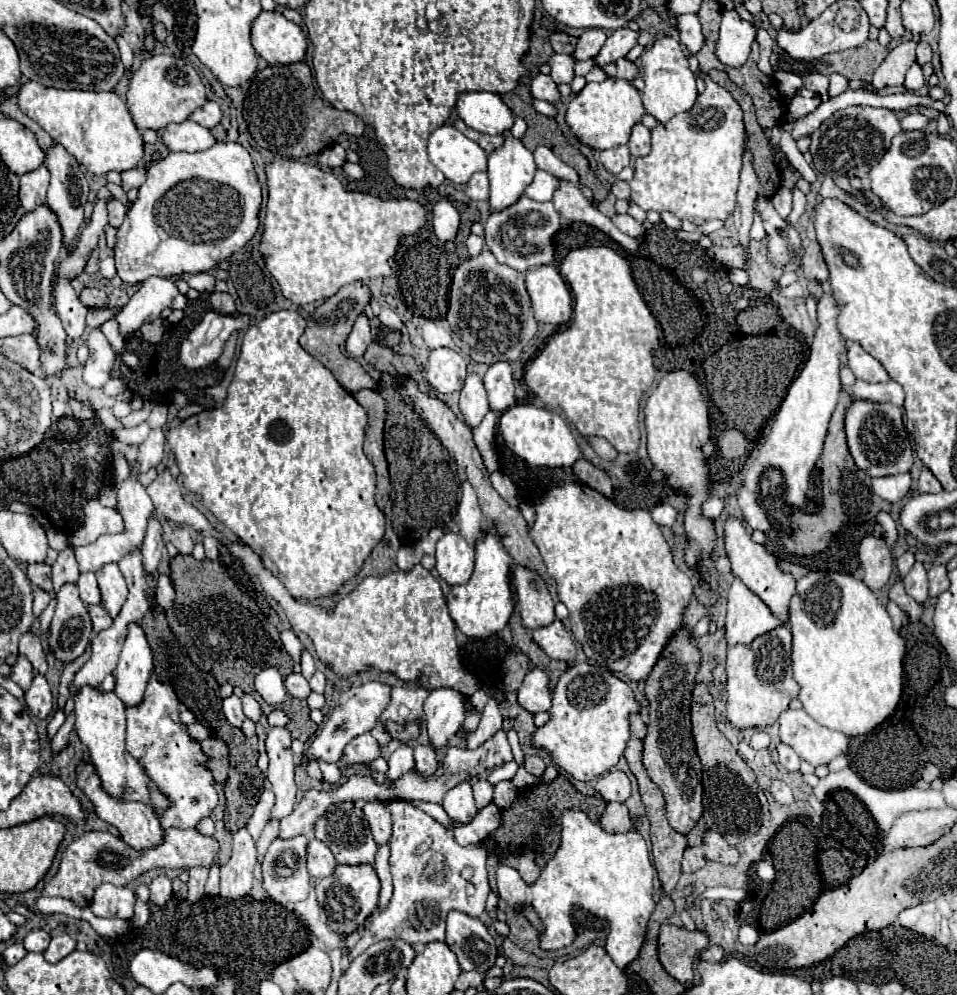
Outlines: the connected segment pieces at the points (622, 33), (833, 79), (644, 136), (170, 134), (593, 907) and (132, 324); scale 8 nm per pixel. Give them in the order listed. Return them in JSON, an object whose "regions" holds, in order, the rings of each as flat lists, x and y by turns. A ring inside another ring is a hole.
{"regions":[[[618,28,618,30,614,30,608,36,608,40,602,46,602,50,598,52,598,56,596,56,598,66,616,62,618,58,624,58,636,44,638,44,638,32,636,30,630,30,630,28]],[[830,74,830,88,828,88,827,94,821,95,821,100,825,102,846,90,848,90,848,80,840,74]],[[636,124,636,126,632,128,628,146,630,146,630,154,632,154,634,158,638,158,638,156,648,156,648,154,650,154,650,130,648,130,644,124]],[[186,120,182,124,168,124,162,130,162,142,168,146,170,152,200,152,210,148,216,140,212,138,210,130,192,120]],[[574,810,562,814,560,848,542,870,536,884,524,884,520,874,510,866,500,864,496,870,498,896,516,910,522,904,532,904,544,922,546,930,540,934,542,950,560,950,573,942,576,930,571,923,571,910,574,906,582,906,610,922,612,932,606,938,604,948,618,968,626,968,638,956,644,942,648,918,654,910,652,880,654,868,640,832,608,834,600,824,592,824,584,812]],[[148,278,142,282,138,292,130,298,130,302,116,314,116,322,120,326,120,336,130,338,142,324,160,318,164,308,172,306,172,300,178,296,178,288,168,278]]]}

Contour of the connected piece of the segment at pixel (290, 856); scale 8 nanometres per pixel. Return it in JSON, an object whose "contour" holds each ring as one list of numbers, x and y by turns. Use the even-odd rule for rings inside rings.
{"contour":[[296,836,292,840,276,838,270,844,262,860,262,886,268,892,268,896,282,906,290,906,290,904,296,904,308,898,310,876,306,870,306,844,308,844,306,836]]}

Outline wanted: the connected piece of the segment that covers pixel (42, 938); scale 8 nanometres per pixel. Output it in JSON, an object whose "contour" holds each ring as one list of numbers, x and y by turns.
{"contour":[[32,930,24,938,24,948,28,952,44,952,50,944,50,934,46,930]]}

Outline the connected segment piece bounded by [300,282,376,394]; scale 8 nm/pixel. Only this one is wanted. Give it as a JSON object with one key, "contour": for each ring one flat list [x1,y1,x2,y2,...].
{"contour":[[354,282,354,284,342,286,332,298,328,298,322,306,316,308,314,316,308,320,304,334,300,336,300,346,308,354,318,358,334,374,334,378,342,384,342,388,346,388,346,392,350,392,350,394,356,394,358,390,364,390,364,388,376,388,376,382,370,380,370,376,360,366,360,362,344,356,344,352,340,348,340,344,346,342,350,328,354,326,354,320,364,312,364,308,370,304,370,300,372,300,372,294,370,294,368,284]]}

